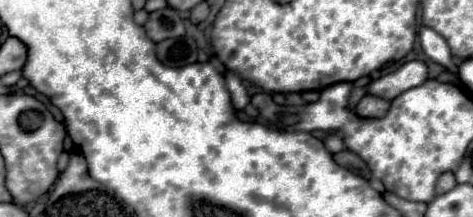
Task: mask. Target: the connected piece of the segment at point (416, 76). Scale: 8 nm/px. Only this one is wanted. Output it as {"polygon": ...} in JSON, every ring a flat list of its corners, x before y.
{"polygon":[[413,60,413,62,405,62,403,66,399,66,397,70,373,80,367,88,367,94,385,98,385,100,393,100,397,98,401,92,415,88,419,84,423,84,427,80,427,66,425,62]]}

